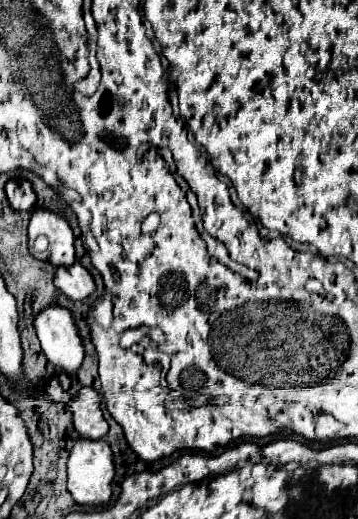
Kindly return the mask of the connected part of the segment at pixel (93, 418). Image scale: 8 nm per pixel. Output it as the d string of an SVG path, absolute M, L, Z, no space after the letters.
M83 387L79 395L69 403L73 413L73 427L85 439L103 439L109 431L109 425L101 411L101 397L95 389Z

